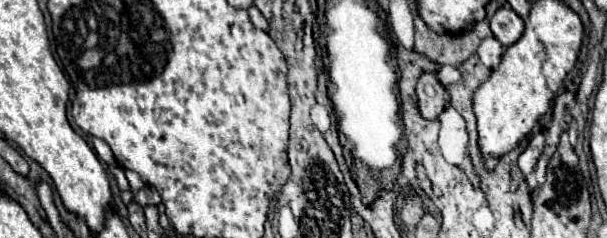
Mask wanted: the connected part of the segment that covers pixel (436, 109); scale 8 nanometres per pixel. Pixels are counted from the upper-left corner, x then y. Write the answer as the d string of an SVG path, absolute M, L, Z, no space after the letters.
M423 72L423 76L417 82L417 96L419 96L421 116L427 120L439 118L447 100L445 100L445 88L437 80L435 72Z

